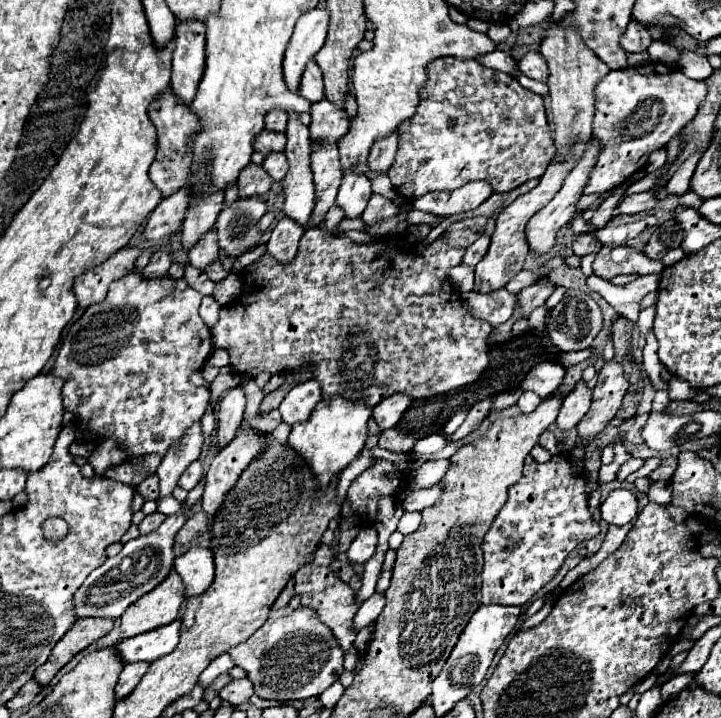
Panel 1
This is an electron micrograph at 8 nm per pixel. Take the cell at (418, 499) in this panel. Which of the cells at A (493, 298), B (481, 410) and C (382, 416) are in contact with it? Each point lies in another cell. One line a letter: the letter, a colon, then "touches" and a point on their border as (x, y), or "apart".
A: apart
B: apart
C: apart

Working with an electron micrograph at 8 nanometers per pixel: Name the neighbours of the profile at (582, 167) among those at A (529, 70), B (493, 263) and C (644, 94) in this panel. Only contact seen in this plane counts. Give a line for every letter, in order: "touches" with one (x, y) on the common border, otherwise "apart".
A: apart
B: touches (551, 197)
C: touches (594, 162)

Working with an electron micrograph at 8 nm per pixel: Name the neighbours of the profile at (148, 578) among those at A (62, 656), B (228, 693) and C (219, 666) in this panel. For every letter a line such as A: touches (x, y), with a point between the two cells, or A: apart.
A: touches (95, 617)
B: apart
C: apart

